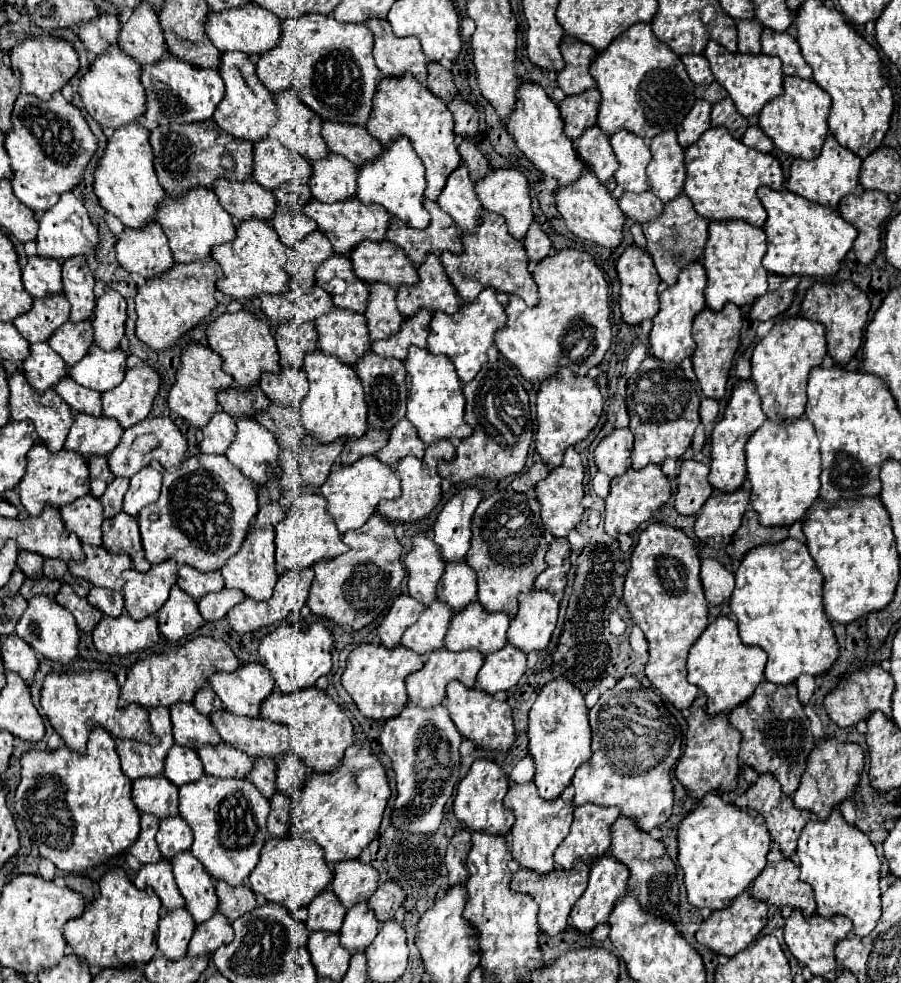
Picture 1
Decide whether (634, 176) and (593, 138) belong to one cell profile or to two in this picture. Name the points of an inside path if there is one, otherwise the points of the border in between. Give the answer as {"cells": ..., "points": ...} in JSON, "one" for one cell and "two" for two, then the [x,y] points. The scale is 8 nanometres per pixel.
{"cells":"two","points":[[609,136],[614,155],[616,156],[616,159],[619,163],[618,170],[616,171],[616,173],[614,173],[613,178]]}

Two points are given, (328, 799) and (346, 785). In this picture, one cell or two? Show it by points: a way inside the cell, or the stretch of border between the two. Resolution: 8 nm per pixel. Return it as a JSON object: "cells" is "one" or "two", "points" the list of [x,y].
{"cells":"one","points":[[339,795]]}

